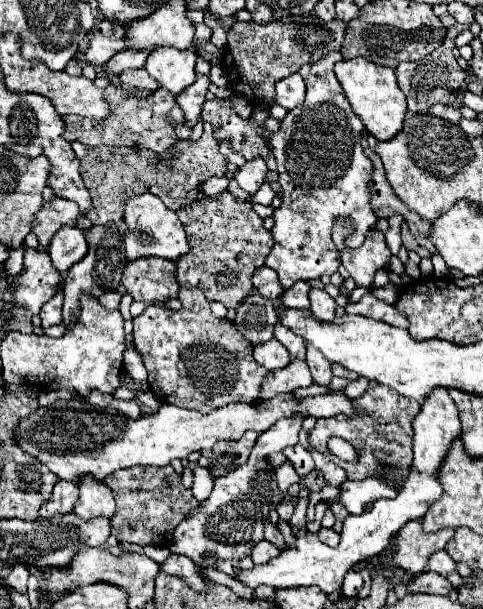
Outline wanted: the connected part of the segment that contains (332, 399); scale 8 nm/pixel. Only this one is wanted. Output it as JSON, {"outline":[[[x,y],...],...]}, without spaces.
{"outline":[[[331,391],[327,395],[305,399],[295,399],[293,393],[281,393],[263,403],[231,403],[211,411],[209,415],[163,403],[157,413],[143,415],[139,419],[121,415],[115,409],[87,405],[77,397],[71,401],[55,401],[49,407],[39,407],[33,415],[25,417],[17,427],[17,443],[25,453],[31,453],[45,463],[59,479],[73,481],[91,473],[95,479],[103,481],[117,469],[135,465],[165,467],[173,459],[185,459],[193,451],[213,449],[217,441],[239,441],[245,431],[263,433],[283,417],[303,415],[323,419],[339,413],[347,417],[357,413],[353,401],[343,391]]]}

